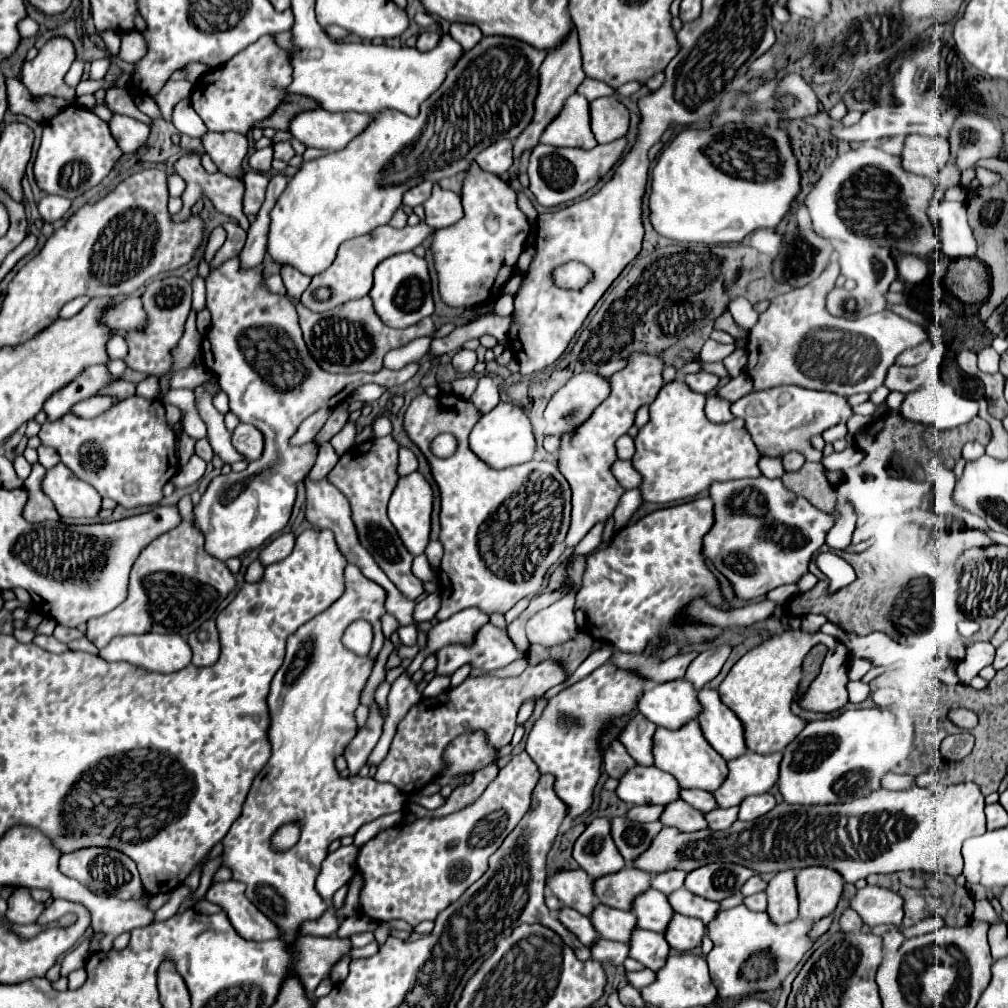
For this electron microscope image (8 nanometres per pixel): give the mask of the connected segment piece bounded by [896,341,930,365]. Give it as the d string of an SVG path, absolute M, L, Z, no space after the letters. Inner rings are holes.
M924 341L922 345L912 347L912 349L908 349L906 353L902 353L902 355L896 359L896 363L898 363L898 365L918 365L920 361L924 361L928 349L930 349L930 341Z

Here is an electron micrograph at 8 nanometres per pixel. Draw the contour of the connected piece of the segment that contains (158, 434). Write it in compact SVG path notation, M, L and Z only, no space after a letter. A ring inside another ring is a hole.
M128 397L118 405L110 407L106 413L94 419L82 419L74 413L68 413L56 421L46 421L38 433L42 445L54 447L62 463L82 481L90 483L102 497L114 499L118 505L126 509L156 505L162 499L162 487L178 473L178 457L176 457L176 435L170 423L164 417L164 405L158 399L142 399Z

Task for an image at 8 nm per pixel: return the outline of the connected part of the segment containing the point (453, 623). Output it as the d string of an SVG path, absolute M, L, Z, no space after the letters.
M470 607L470 609L462 609L460 613L452 615L450 619L446 621L440 621L438 625L434 625L428 633L428 647L424 651L420 651L412 663L406 667L406 673L414 673L420 669L422 661L436 653L442 645L448 645L448 643L466 643L470 639L474 639L472 633L476 633L476 629L480 629L482 625L488 623L488 615L484 615L484 611L476 609L476 607Z

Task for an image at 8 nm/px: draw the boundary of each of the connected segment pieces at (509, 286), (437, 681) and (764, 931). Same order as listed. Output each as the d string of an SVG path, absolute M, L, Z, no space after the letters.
M518 273L512 276L512 278L508 281L508 283L504 286L504 289L501 291L501 296L504 295L515 295L518 292L518 289L520 288L520 285L522 284L522 281L524 280L525 273Z
M436 675L436 677L426 685L424 697L436 697L436 695L444 693L444 691L448 689L448 685L450 685L450 677L438 677L438 675Z
M746 905L720 911L718 917L706 925L708 937L714 943L714 949L706 955L706 961L718 995L726 999L778 989L804 957L804 953L810 951L816 943L816 939L810 937L814 925L816 921L806 921L804 917L790 921L790 925L776 925L766 915L766 911L756 913L750 911Z

